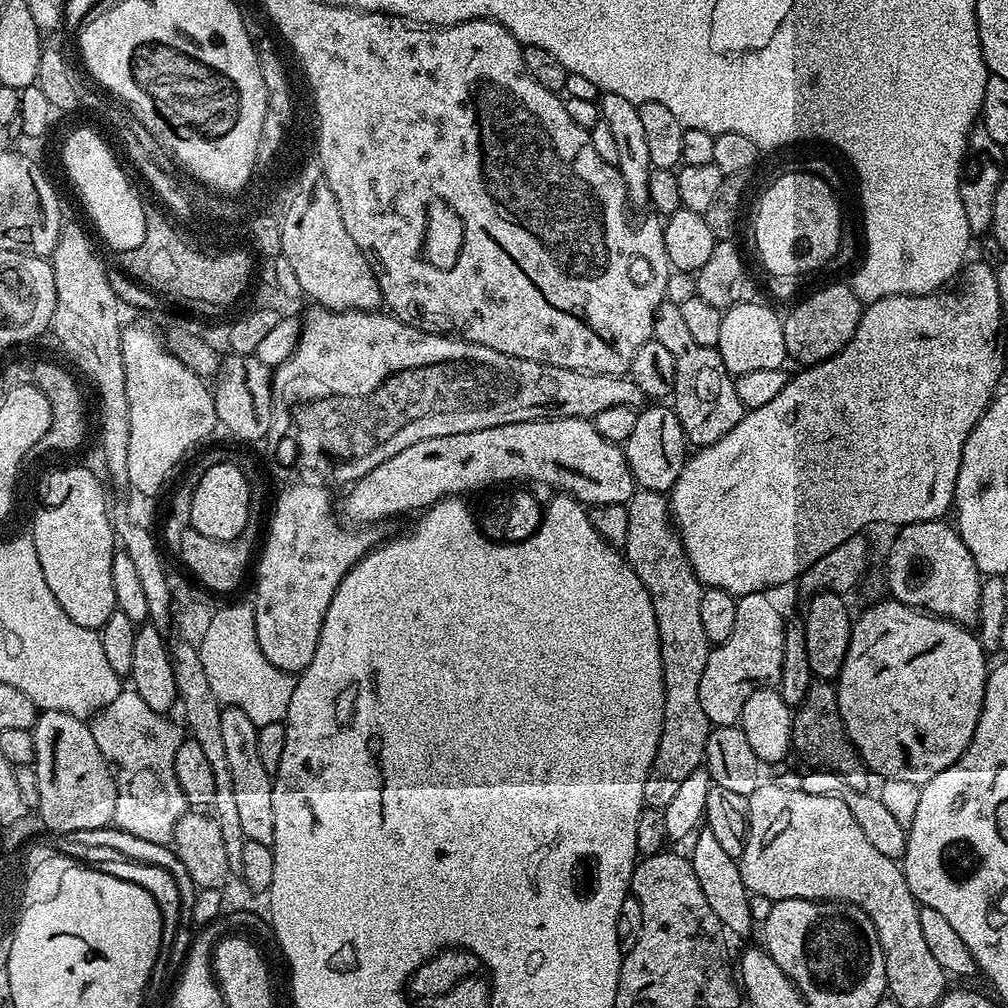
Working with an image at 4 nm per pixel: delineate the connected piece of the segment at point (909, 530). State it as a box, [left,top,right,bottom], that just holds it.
[888,520,982,625]

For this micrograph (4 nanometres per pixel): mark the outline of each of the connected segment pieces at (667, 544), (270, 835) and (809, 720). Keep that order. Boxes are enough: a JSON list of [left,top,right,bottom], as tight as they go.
[[622,490,710,810],[221,707,274,845],[792,680,869,792]]

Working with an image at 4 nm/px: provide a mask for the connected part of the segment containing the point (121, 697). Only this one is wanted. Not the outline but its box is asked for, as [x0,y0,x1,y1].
[90,690,190,845]

